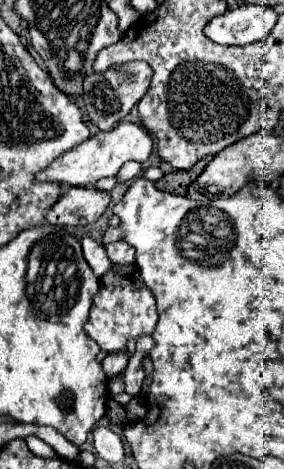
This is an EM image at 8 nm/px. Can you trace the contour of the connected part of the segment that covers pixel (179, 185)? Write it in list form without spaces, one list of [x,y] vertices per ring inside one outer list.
[[[204,156],[204,158],[200,160],[200,164],[194,164],[194,166],[192,166],[190,170],[186,170],[186,172],[172,170],[168,176],[162,176],[162,178],[156,182],[156,186],[158,186],[160,190],[166,190],[166,192],[186,194],[188,184],[190,184],[192,180],[196,180],[196,178],[198,178],[198,174],[208,166],[210,158],[212,158],[212,156]]]

